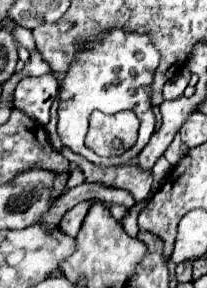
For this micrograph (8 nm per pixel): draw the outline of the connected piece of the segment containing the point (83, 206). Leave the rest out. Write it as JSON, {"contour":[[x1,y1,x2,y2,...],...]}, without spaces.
{"contour":[[80,202,78,206,74,206,70,212,66,212,66,216,62,216,62,230,68,234,68,236,76,236,80,226,82,226,82,220,86,218,86,212,90,210,92,202]]}

